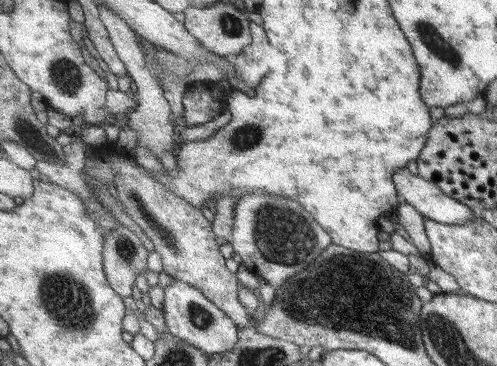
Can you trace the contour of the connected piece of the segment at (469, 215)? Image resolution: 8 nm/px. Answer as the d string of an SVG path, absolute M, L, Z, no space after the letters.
M406 167L395 170L393 181L395 181L395 185L397 185L397 190L399 194L401 194L402 200L409 202L421 214L424 214L427 218L431 218L431 220L435 220L435 222L449 225L471 224L473 218L481 215L473 211L471 207L466 206L466 204L458 202L457 199L450 198L450 196L445 194L434 182L424 179L419 174L411 174Z

